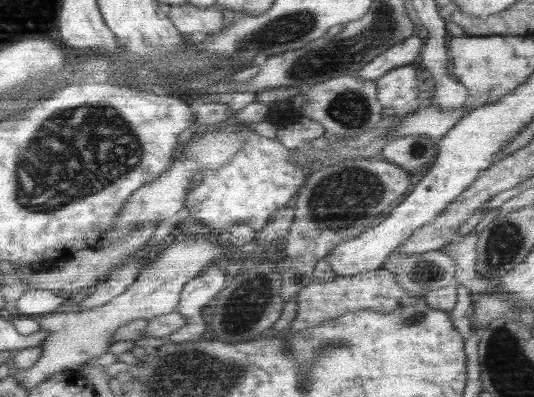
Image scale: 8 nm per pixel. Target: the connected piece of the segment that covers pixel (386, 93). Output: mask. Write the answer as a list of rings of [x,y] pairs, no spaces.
[[[413,65],[389,69],[389,72],[379,77],[377,83],[377,99],[383,108],[394,108],[397,113],[413,107],[419,98],[420,71]]]

